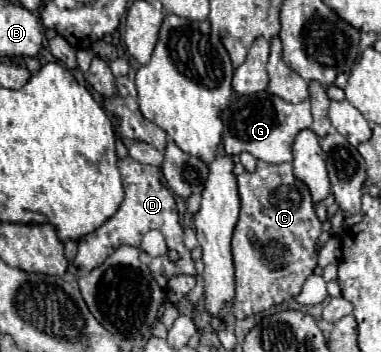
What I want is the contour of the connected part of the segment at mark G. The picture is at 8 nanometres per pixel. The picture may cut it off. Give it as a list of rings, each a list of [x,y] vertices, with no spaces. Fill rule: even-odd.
[[[259,92],[253,96],[243,96],[237,100],[237,106],[229,108],[229,114],[225,116],[225,128],[223,128],[223,142],[227,154],[241,154],[249,152],[257,160],[263,160],[267,164],[283,164],[293,162],[291,146],[295,142],[295,136],[299,130],[305,130],[311,126],[311,102],[309,98],[299,104],[287,104],[279,96],[273,96],[269,92]]]

